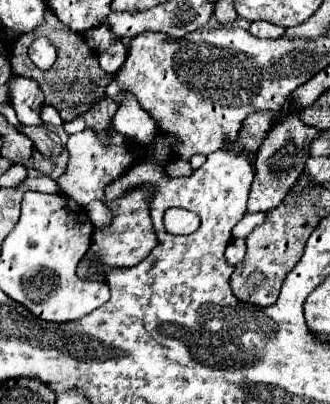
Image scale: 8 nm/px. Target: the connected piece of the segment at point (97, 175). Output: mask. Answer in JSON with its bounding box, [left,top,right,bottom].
[57,127,133,207]

